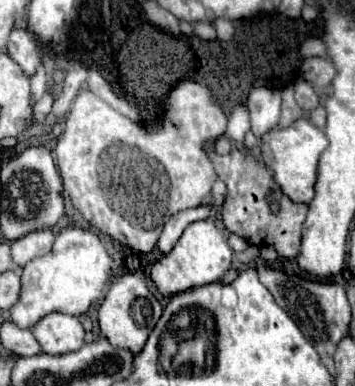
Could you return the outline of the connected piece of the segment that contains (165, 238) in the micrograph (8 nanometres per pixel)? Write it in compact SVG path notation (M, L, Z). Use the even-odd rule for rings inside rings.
M201 205L201 207L195 207L195 209L185 209L181 213L175 213L163 227L163 233L159 237L159 243L157 243L157 249L161 255L167 255L173 245L179 241L183 229L193 223L193 221L199 221L199 219L207 219L213 215L213 209L209 205Z

